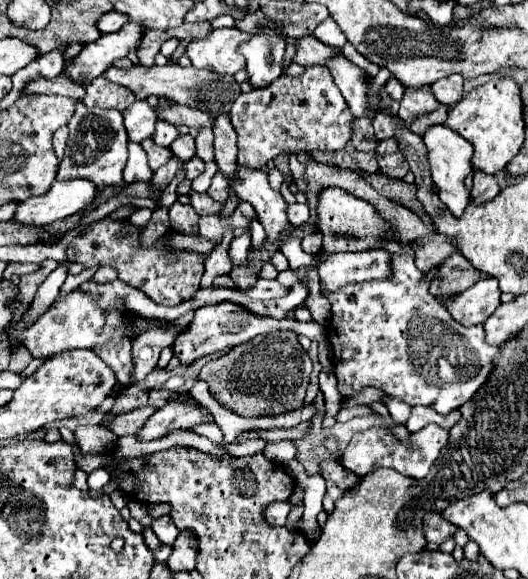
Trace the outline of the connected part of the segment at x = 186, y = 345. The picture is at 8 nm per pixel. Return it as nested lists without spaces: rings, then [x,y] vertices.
[[[207,305],[207,307],[195,311],[195,317],[191,319],[189,327],[183,333],[179,333],[179,337],[175,339],[171,349],[173,349],[173,355],[181,361],[181,365],[191,365],[199,357],[231,349],[233,345],[249,341],[255,335],[283,330],[292,330],[298,335],[302,334],[315,342],[326,339],[325,328],[315,321],[300,322],[289,319],[275,321],[275,319],[267,319],[267,317],[253,317],[251,313],[247,313],[239,305]]]

